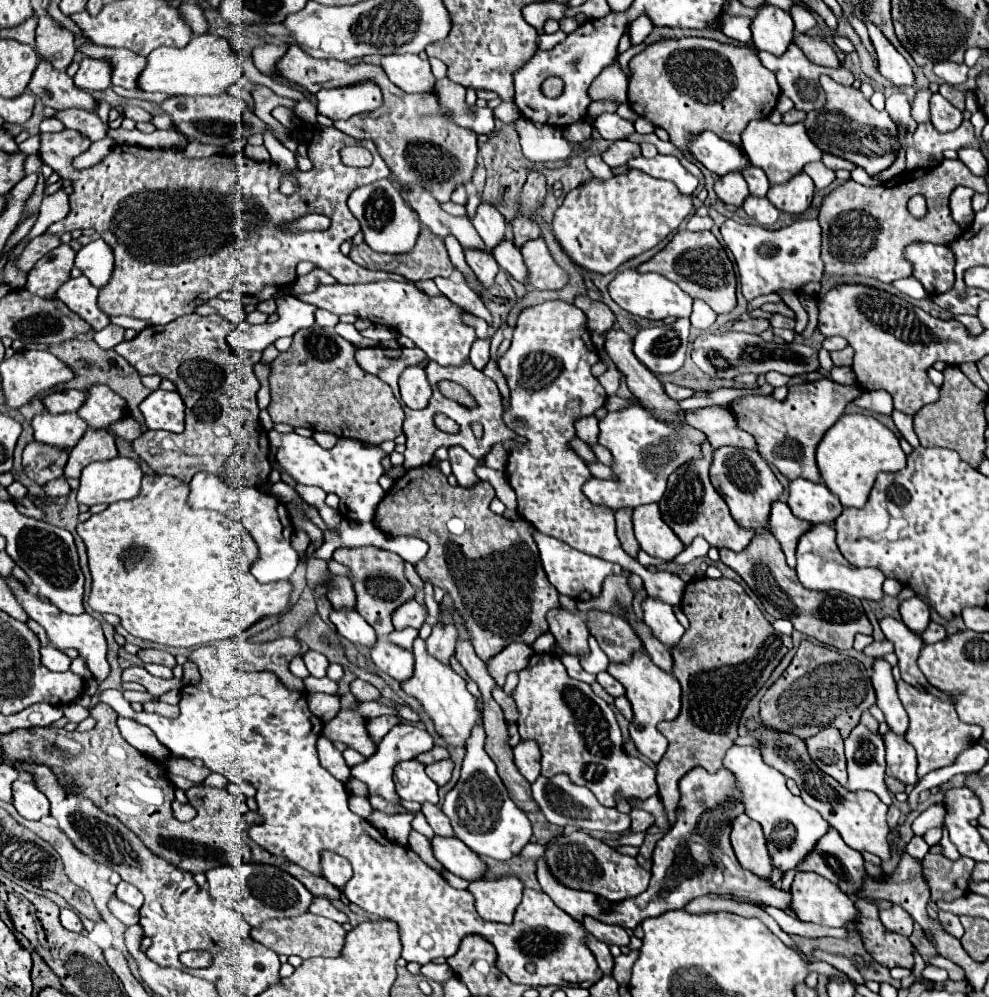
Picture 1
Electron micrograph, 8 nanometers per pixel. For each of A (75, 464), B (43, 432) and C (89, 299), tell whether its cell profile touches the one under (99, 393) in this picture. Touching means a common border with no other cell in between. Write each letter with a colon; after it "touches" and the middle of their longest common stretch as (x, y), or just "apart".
A: touches (98, 428)
B: touches (83, 419)
C: apart

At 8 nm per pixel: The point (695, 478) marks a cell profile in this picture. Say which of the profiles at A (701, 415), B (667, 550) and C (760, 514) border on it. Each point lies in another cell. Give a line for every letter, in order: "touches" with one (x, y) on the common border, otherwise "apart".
A: touches (710, 443)
B: touches (669, 526)
C: touches (723, 497)

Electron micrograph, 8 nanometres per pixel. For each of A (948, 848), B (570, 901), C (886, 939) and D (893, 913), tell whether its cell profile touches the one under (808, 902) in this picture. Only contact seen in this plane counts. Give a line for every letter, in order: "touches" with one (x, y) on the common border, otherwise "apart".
A: apart
B: touches (790, 899)
C: touches (858, 911)
D: apart

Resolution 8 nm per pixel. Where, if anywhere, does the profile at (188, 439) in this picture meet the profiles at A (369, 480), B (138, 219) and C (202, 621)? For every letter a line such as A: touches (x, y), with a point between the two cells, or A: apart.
A: touches (268, 439)
B: touches (171, 321)
C: touches (172, 475)

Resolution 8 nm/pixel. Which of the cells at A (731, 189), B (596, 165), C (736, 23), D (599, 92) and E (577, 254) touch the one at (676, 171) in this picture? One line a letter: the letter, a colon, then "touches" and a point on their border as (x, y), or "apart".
A: apart
B: apart
C: apart
D: apart
E: touches (660, 179)

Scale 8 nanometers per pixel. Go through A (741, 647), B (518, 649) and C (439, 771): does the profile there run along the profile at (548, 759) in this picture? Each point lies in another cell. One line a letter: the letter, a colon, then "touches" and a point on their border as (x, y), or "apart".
A: touches (656, 782)
B: touches (527, 664)
C: apart

